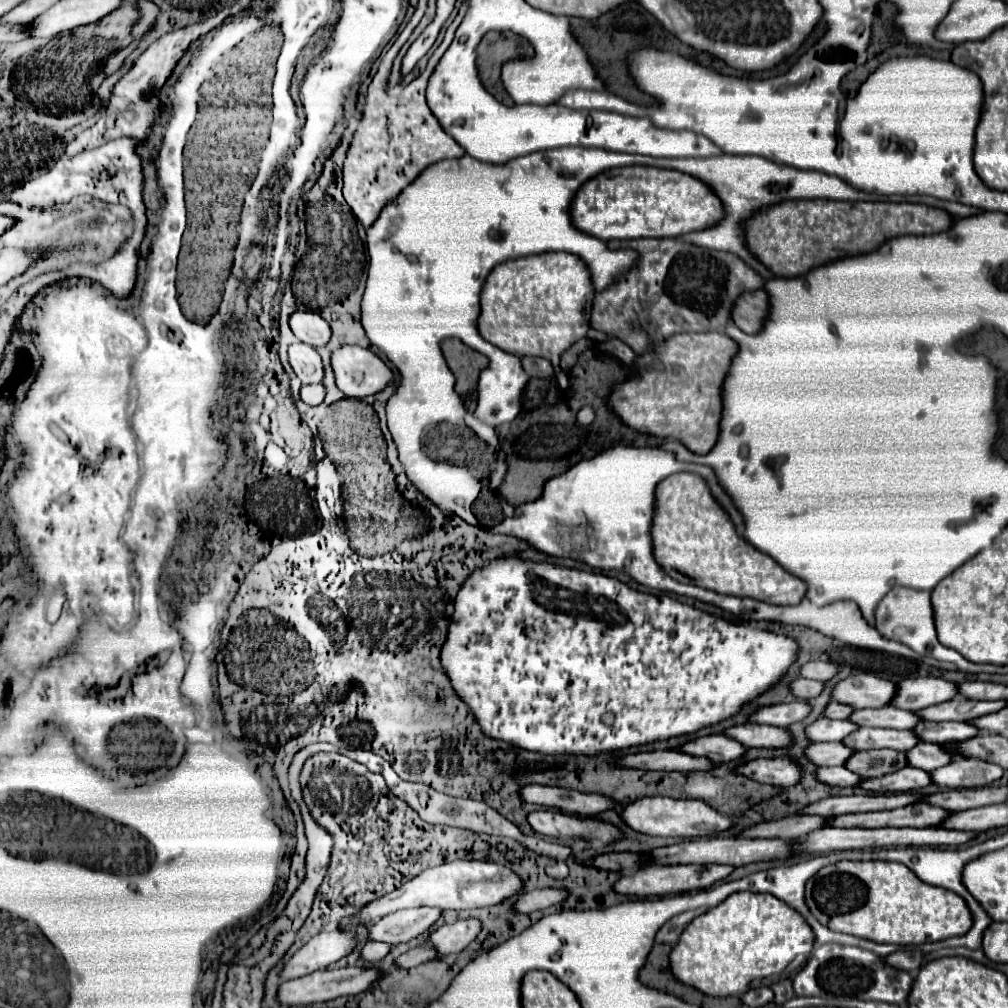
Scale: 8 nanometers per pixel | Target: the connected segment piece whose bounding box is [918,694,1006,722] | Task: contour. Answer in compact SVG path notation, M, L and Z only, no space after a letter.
M954 696L948 702L924 708L922 712L918 712L920 718L924 720L932 720L932 722L946 722L946 720L958 720L958 722L970 722L978 716L986 716L992 712L998 712L1006 706L1004 700L996 700L996 702L982 702L982 700L970 700L964 696Z

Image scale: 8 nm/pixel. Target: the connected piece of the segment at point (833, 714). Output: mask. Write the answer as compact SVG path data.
M832 700L832 702L828 704L824 716L826 716L826 718L836 718L836 720L846 720L852 712L854 712L854 708L850 708L848 704L838 704L838 702Z

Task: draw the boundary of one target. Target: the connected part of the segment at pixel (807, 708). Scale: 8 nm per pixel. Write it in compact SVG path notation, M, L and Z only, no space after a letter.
M790 702L790 704L776 704L776 706L768 706L758 710L750 722L758 722L758 724L770 724L770 726L790 726L794 722L800 722L804 718L808 718L808 714L812 712L812 706L808 702Z

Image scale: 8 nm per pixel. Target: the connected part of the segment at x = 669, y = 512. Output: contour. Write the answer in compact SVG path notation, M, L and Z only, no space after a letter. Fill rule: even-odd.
M694 472L672 474L658 484L652 540L654 556L668 574L676 570L678 576L690 576L702 588L760 602L766 600L768 604L798 604L806 598L806 582L738 536L736 526L712 496L706 480Z

